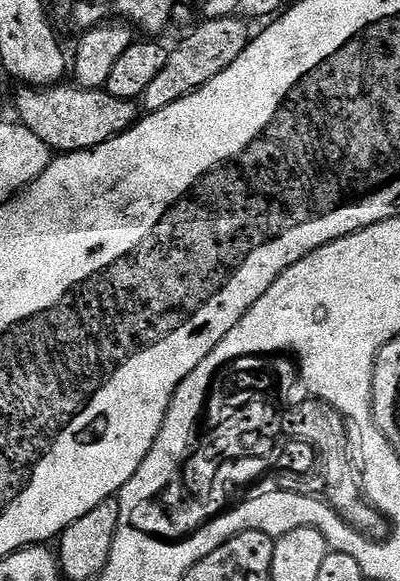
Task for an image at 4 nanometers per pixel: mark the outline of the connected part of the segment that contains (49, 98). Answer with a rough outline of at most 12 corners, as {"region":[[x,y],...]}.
{"region":[[18,86],[17,115],[54,153],[134,127],[132,99]]}

